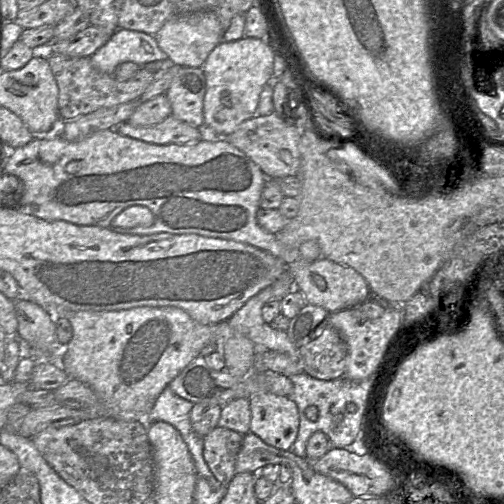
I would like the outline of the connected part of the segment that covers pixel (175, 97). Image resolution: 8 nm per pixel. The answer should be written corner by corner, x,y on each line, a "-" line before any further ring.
180,67
165,92
171,104
171,115
193,127
201,128
203,119
203,99
206,91
206,80
202,68

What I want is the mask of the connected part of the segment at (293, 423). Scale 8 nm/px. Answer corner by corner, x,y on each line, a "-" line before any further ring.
257,392
249,397
251,421
249,432
266,444
290,450
299,430
296,403
286,396

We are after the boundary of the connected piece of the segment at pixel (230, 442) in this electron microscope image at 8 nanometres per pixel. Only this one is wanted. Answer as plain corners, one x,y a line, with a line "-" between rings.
217,426
203,437
203,457
215,479
227,486
235,473
237,454
243,442
242,434

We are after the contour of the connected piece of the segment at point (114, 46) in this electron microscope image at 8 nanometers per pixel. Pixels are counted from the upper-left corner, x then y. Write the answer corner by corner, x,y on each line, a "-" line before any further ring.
117,29
110,39
90,56
97,70
113,75
115,68
123,62
144,64
168,59
154,36
128,29

